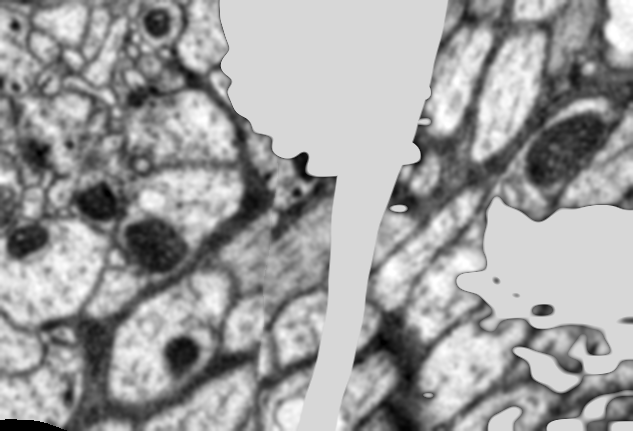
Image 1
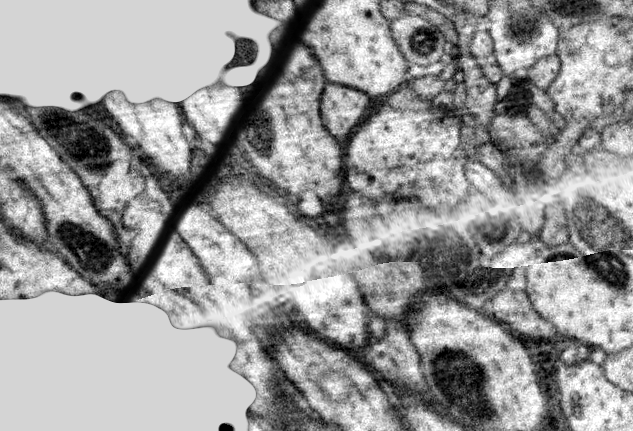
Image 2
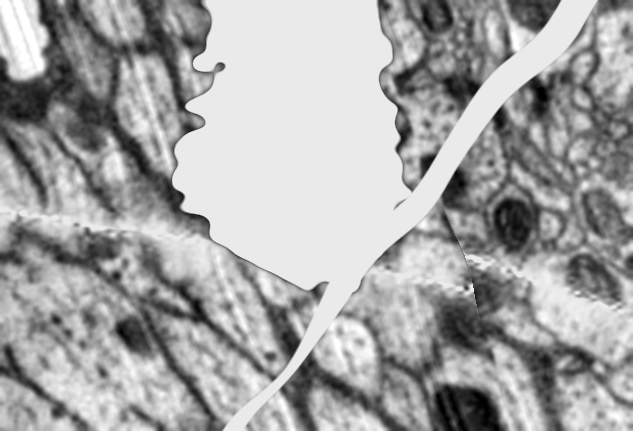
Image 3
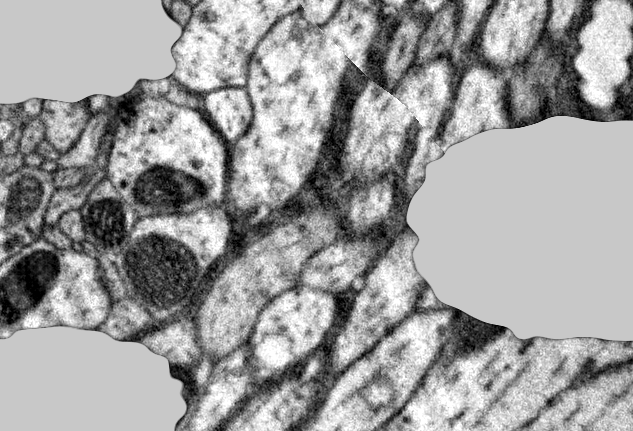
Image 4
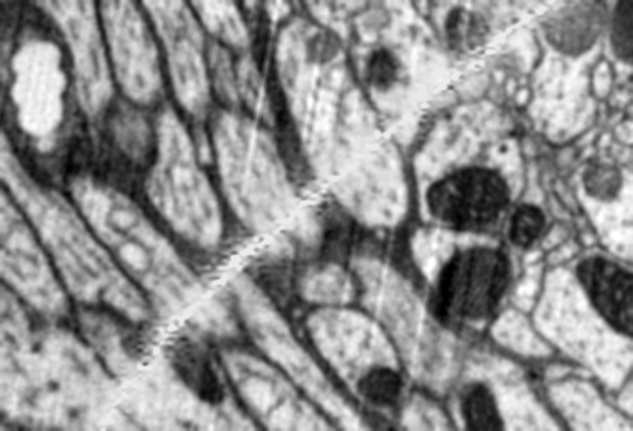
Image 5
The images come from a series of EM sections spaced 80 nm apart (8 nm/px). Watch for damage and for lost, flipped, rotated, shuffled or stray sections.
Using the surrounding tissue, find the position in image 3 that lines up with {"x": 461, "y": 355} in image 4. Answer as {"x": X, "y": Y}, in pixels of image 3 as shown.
{"x": 167, "y": 374}

